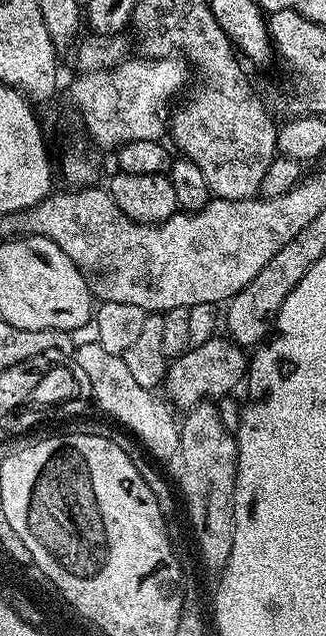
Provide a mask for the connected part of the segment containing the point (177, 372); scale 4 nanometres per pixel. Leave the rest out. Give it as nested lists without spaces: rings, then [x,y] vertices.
[[[215,335],[207,343],[192,346],[182,357],[172,358],[165,374],[164,392],[169,392],[168,400],[182,411],[193,409],[203,401],[230,396],[233,388],[246,380],[250,360],[250,354],[228,336]]]

